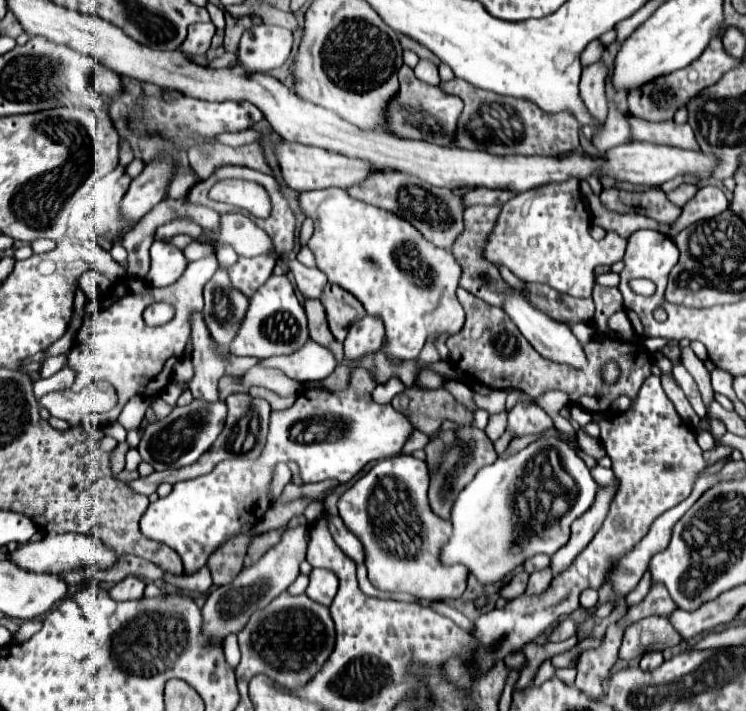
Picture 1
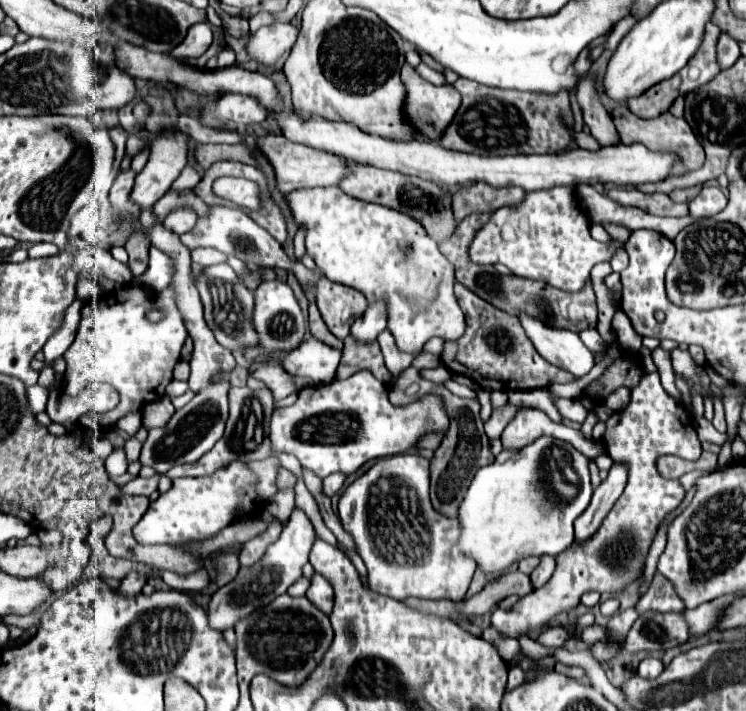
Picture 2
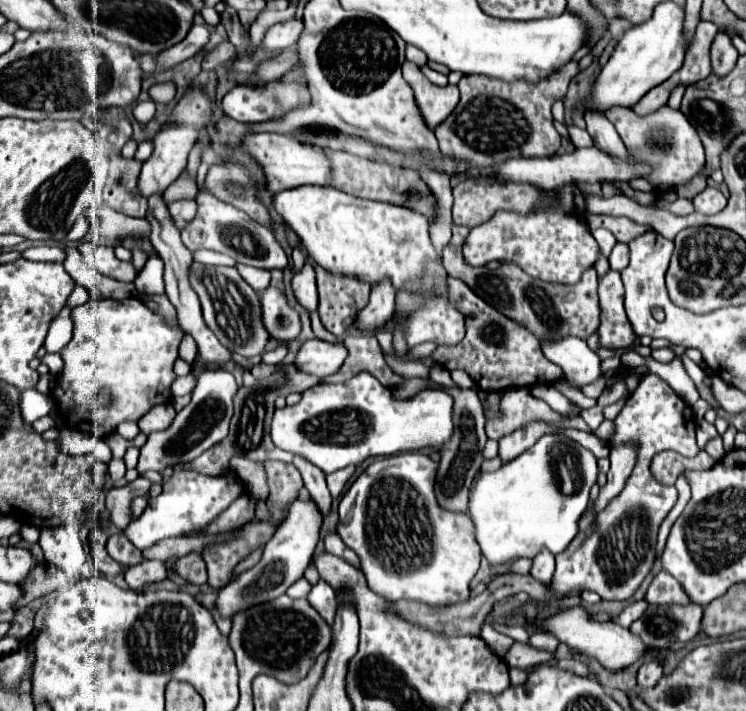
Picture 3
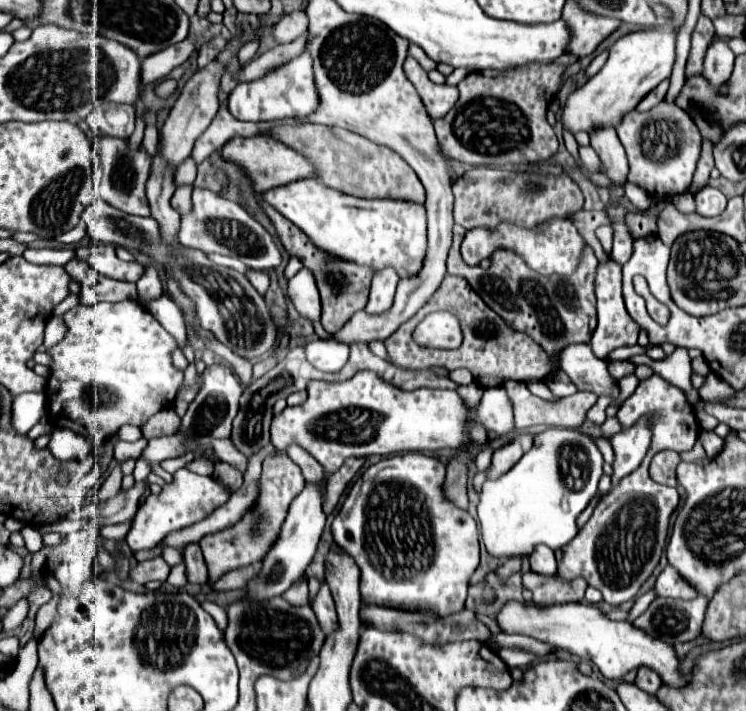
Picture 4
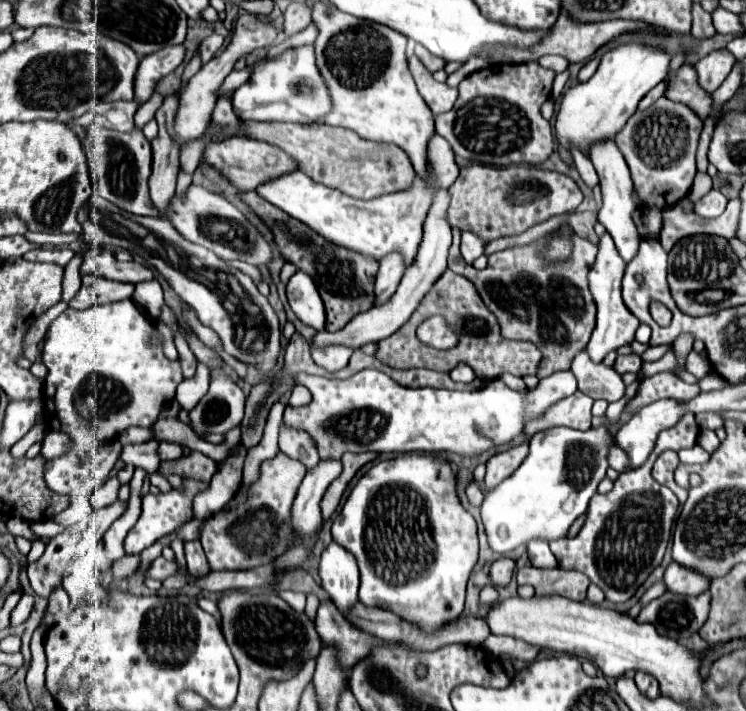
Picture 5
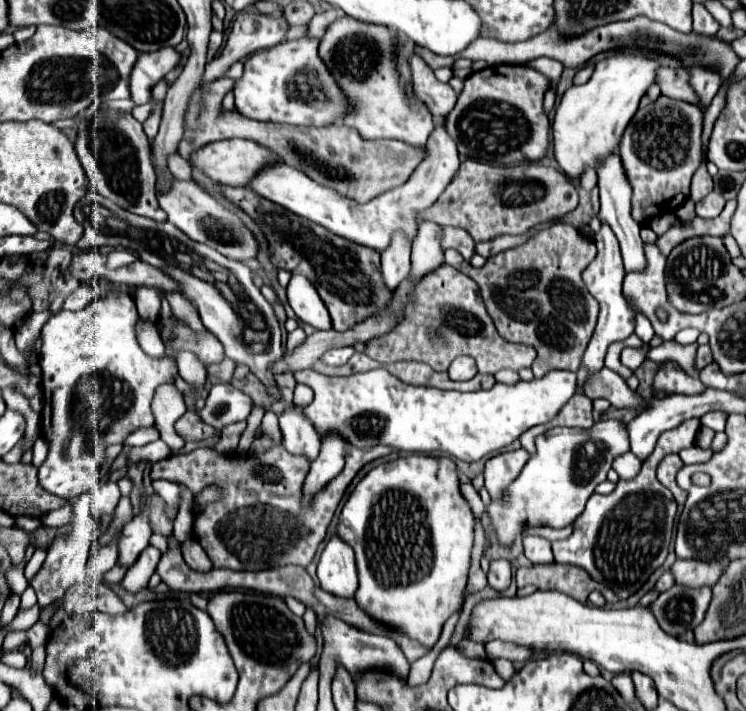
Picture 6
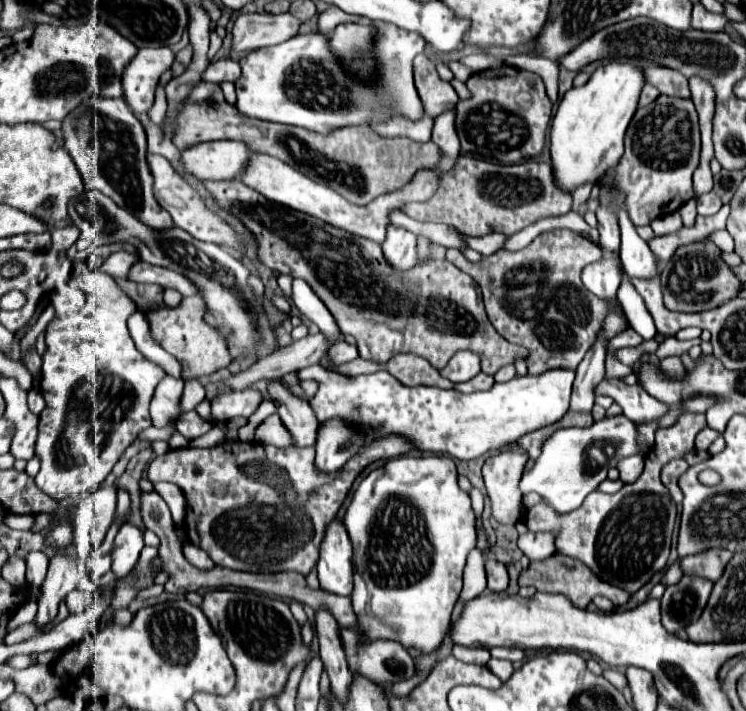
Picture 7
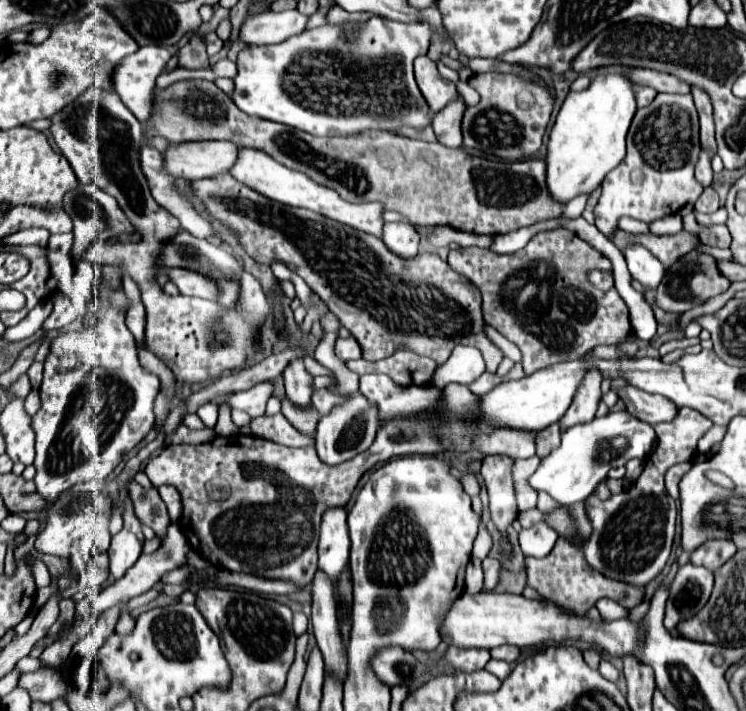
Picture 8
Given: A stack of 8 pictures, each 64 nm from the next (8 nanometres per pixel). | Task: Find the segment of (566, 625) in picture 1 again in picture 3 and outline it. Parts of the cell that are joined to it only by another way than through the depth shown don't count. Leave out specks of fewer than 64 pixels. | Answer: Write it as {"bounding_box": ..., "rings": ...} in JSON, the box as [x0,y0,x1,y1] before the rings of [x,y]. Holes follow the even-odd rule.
{"bounding_box":[530,632,558,652],"rings":[[[536,632],[536,634],[530,634],[530,646],[538,648],[538,650],[548,650],[548,652],[554,652],[558,648],[558,640],[554,636],[550,636],[548,632]]]}

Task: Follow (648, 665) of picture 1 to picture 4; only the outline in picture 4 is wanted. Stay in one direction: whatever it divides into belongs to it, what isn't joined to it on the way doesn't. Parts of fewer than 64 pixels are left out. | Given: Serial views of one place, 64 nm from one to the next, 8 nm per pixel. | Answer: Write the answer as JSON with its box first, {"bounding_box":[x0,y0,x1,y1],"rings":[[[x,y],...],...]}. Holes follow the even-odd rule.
{"bounding_box":[636,668,662,694],"rings":[[[640,668],[638,676],[636,676],[636,686],[642,688],[648,694],[654,694],[660,688],[662,680],[656,672],[652,672],[652,668]]]}

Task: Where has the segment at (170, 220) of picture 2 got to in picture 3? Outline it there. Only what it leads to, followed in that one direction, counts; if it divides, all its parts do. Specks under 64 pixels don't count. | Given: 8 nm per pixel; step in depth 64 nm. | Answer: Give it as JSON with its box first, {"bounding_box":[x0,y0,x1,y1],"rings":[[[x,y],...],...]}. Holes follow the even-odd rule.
{"bounding_box":[168,200,196,230],"rings":[[[180,200],[180,202],[188,202],[188,206],[186,204],[174,204],[168,210],[170,210],[170,216],[172,216],[175,226],[182,230],[196,216],[196,202],[192,202],[192,200]]]}

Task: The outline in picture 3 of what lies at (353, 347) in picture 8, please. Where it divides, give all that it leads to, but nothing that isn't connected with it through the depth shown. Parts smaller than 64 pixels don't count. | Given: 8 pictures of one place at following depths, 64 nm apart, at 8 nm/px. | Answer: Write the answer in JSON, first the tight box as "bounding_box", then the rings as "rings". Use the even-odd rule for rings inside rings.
{"bounding_box":[292,338,348,380],"rings":[[[312,338],[302,344],[302,348],[298,350],[292,364],[300,372],[318,376],[322,380],[326,376],[332,376],[342,366],[346,354],[348,352],[346,352],[344,344],[330,344],[330,342]]]}

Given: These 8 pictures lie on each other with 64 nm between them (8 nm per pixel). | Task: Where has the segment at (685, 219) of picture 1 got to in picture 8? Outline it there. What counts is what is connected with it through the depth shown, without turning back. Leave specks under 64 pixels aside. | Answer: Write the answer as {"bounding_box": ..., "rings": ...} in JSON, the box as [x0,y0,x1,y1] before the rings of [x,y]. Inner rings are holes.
{"bounding_box":[694,188,720,212],"rings":[[[706,188],[694,204],[694,208],[698,212],[716,212],[718,206],[720,206],[720,202],[718,202],[718,194],[714,192],[714,188]]]}

